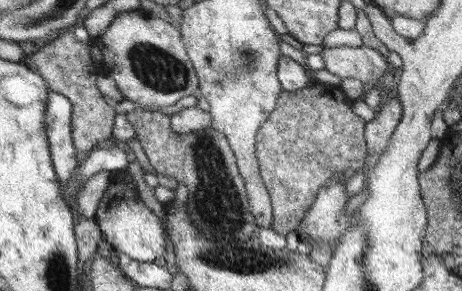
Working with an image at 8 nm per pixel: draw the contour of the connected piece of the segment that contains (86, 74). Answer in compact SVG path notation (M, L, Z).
M66 30L41 45L35 52L25 55L21 64L45 78L49 91L61 93L72 102L71 134L77 152L95 149L95 143L113 139L113 124L116 123L117 108L105 100L105 94L97 85L100 67L93 64L93 52L89 52L90 41L77 40L77 32Z

